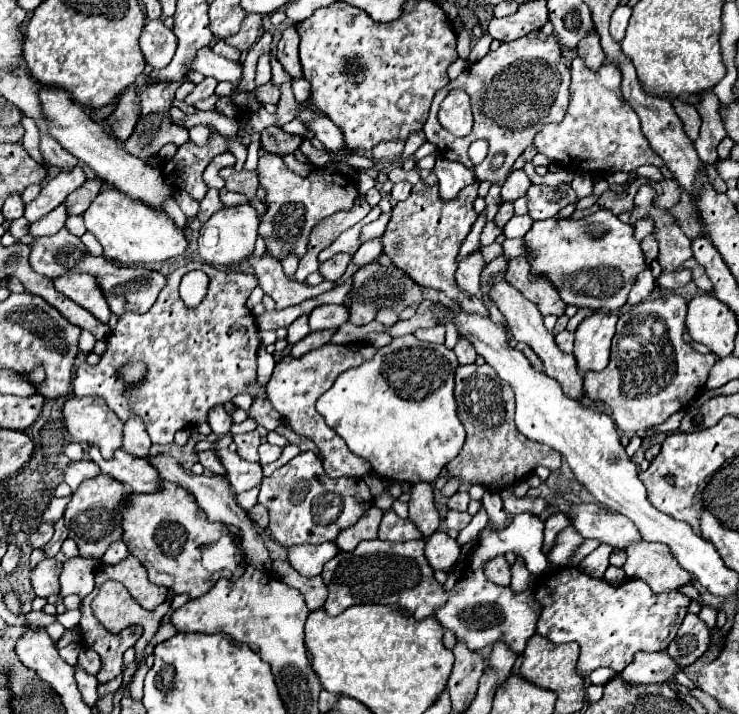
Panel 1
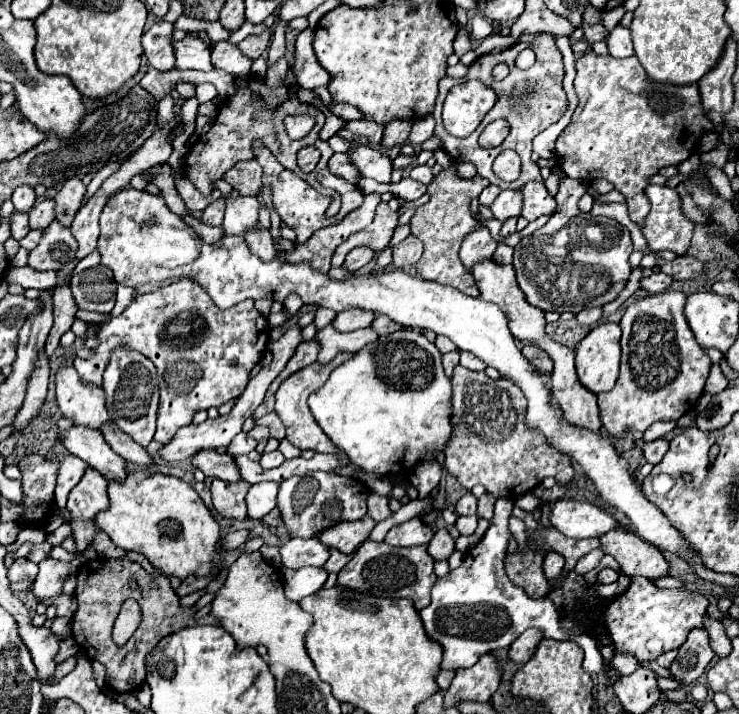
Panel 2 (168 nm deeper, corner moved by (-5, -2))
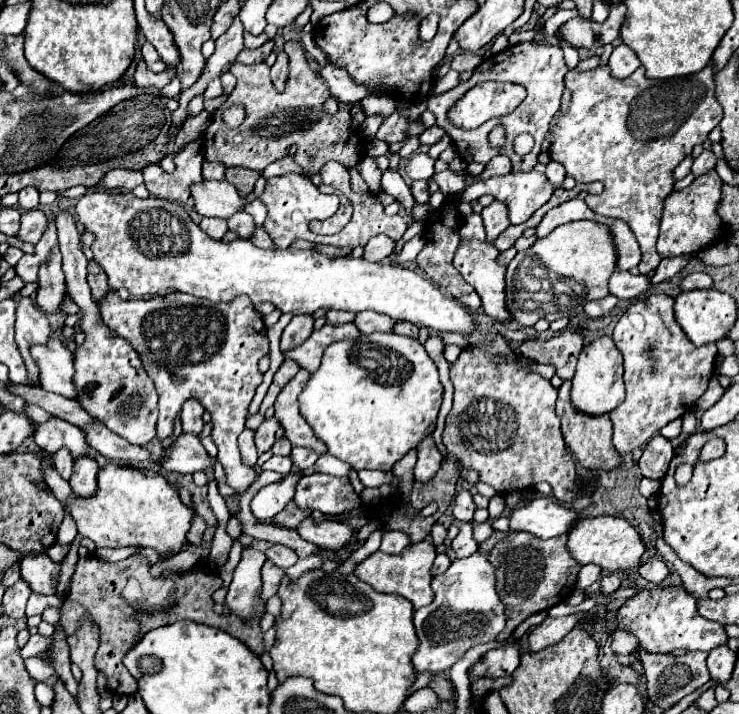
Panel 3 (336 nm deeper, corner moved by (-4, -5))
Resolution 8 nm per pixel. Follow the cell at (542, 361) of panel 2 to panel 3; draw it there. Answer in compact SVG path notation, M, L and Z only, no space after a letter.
M564 328L562 334L548 340L526 340L520 344L520 354L538 362L556 366L556 374L562 380L574 376L576 358L584 348L584 334L578 328Z

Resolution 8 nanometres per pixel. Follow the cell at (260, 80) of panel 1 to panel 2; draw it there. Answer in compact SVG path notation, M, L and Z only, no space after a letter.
M279 23L279 27L273 31L273 39L267 49L267 65L273 65L285 53L285 29L287 29L287 23Z

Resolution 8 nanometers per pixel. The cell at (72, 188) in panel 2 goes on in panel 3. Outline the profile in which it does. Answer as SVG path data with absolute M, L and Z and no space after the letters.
M60 212L56 218L58 226L58 242L62 252L62 270L66 276L66 292L78 304L82 316L78 320L80 330L86 334L84 344L76 346L74 352L74 386L76 386L76 402L88 410L96 420L106 424L112 432L126 438L130 444L144 446L156 436L156 420L158 420L158 394L148 378L136 350L128 340L112 334L100 316L98 304L92 300L90 286L86 282L86 256L78 246L78 230L74 216L68 212Z

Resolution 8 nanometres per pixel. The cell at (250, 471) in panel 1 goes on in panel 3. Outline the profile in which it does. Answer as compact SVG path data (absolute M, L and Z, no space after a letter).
M180 434L174 438L176 440L176 450L164 458L160 456L160 464L166 470L172 472L182 472L182 474L194 474L200 470L208 470L214 466L214 458L210 458L196 434Z

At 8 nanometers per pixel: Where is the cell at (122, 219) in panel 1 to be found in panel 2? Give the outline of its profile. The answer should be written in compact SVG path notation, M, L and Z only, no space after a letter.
M125 187L109 197L99 225L101 235L97 249L101 253L101 265L109 267L115 281L121 285L139 287L145 283L161 283L171 277L193 277L207 289L211 299L221 309L229 309L239 301L259 297L269 297L283 303L289 293L299 293L303 303L317 303L319 307L329 307L333 311L359 307L383 313L399 325L411 329L425 327L437 335L449 337L461 351L477 355L489 367L497 369L503 379L509 379L521 387L527 397L525 425L531 431L545 435L549 445L579 463L585 475L595 483L595 489L603 501L625 513L641 539L659 549L667 549L689 565L695 563L703 567L701 553L693 549L689 541L679 531L675 531L663 511L643 495L641 483L635 481L633 473L629 471L629 461L617 451L609 435L577 427L563 419L563 411L555 403L551 389L545 385L537 369L521 355L507 327L505 315L497 305L487 303L481 297L463 295L453 287L419 279L417 275L409 275L401 269L387 273L365 273L361 277L353 275L347 281L333 281L327 275L311 269L307 263L293 265L279 263L277 259L263 263L249 251L245 239L241 237L225 237L213 245L207 245L189 225L181 221L181 217L169 211L163 197L131 187Z

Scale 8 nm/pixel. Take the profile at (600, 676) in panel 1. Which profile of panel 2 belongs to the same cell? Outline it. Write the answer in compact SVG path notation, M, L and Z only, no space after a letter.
M499 497L495 503L495 513L491 519L491 525L479 545L471 549L463 557L463 563L459 569L449 571L445 577L437 579L437 583L431 589L431 603L429 607L421 609L421 621L425 625L425 631L431 639L441 643L445 649L441 669L463 669L471 667L479 661L481 655L491 653L501 647L509 647L525 629L539 629L543 637L551 637L557 641L571 639L577 641L579 647L585 651L583 667L591 677L597 677L605 671L603 655L597 649L597 643L593 637L587 635L571 635L559 625L559 611L557 609L507 609L507 595L501 597L501 581L505 577L503 559L507 555L507 545L513 539L513 533L509 531L509 517L513 511L513 501Z

